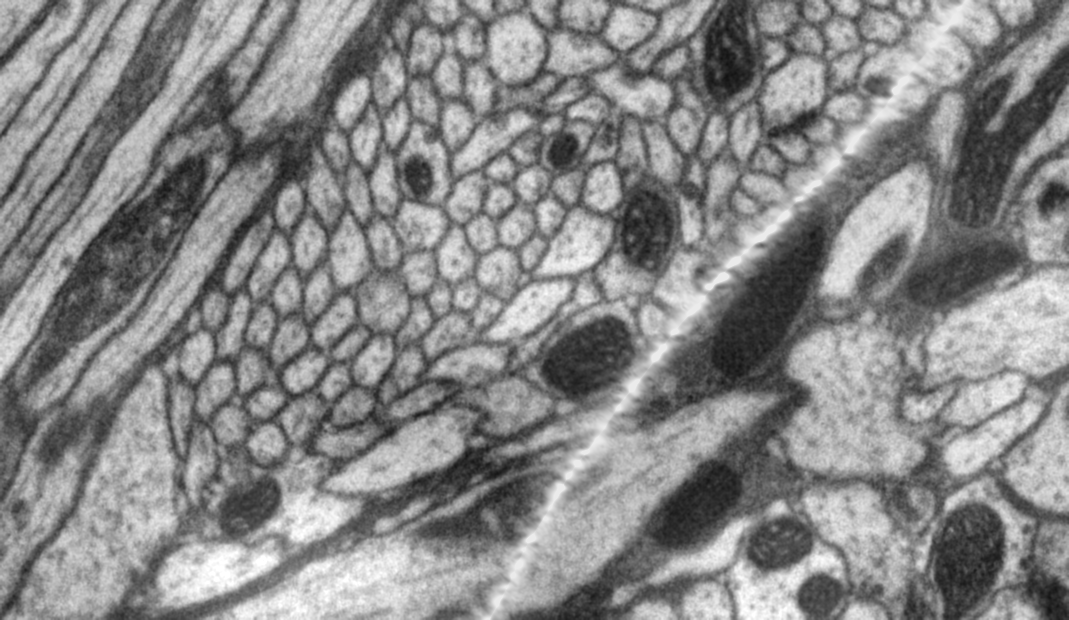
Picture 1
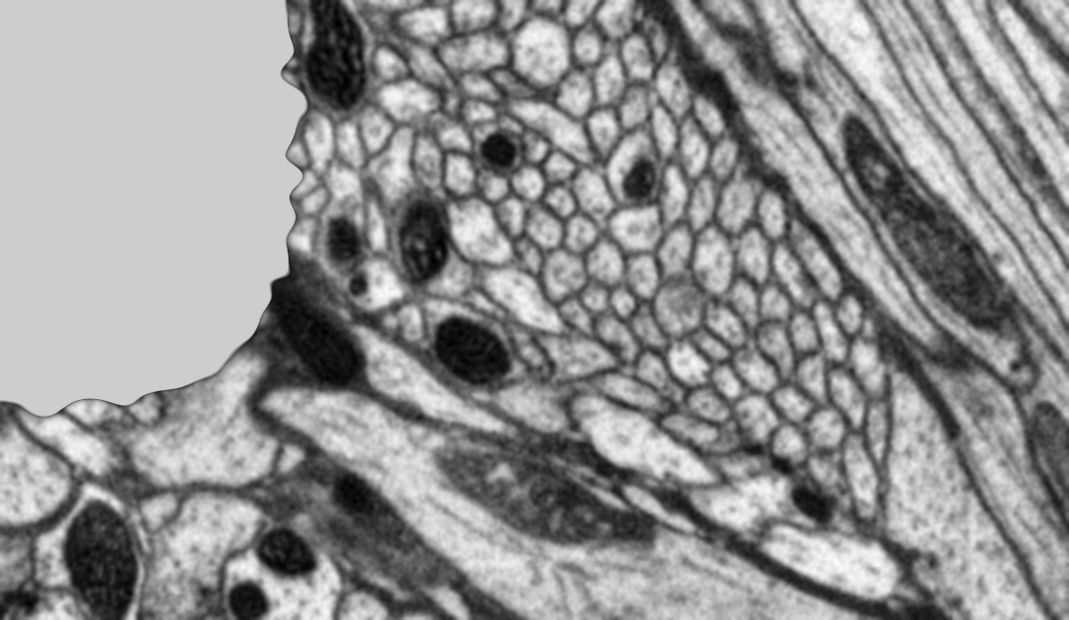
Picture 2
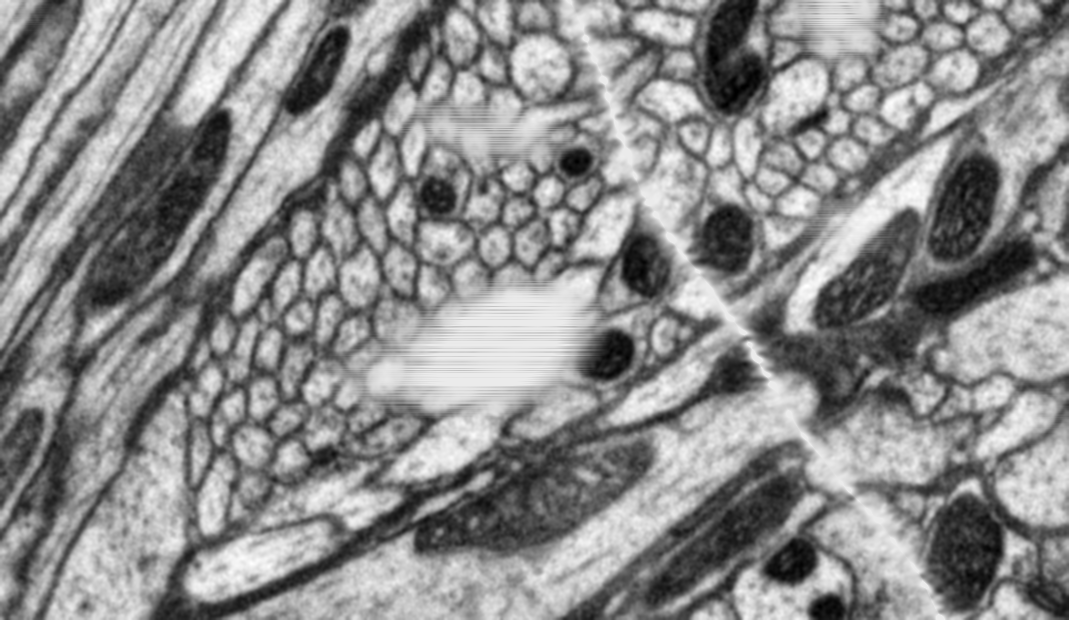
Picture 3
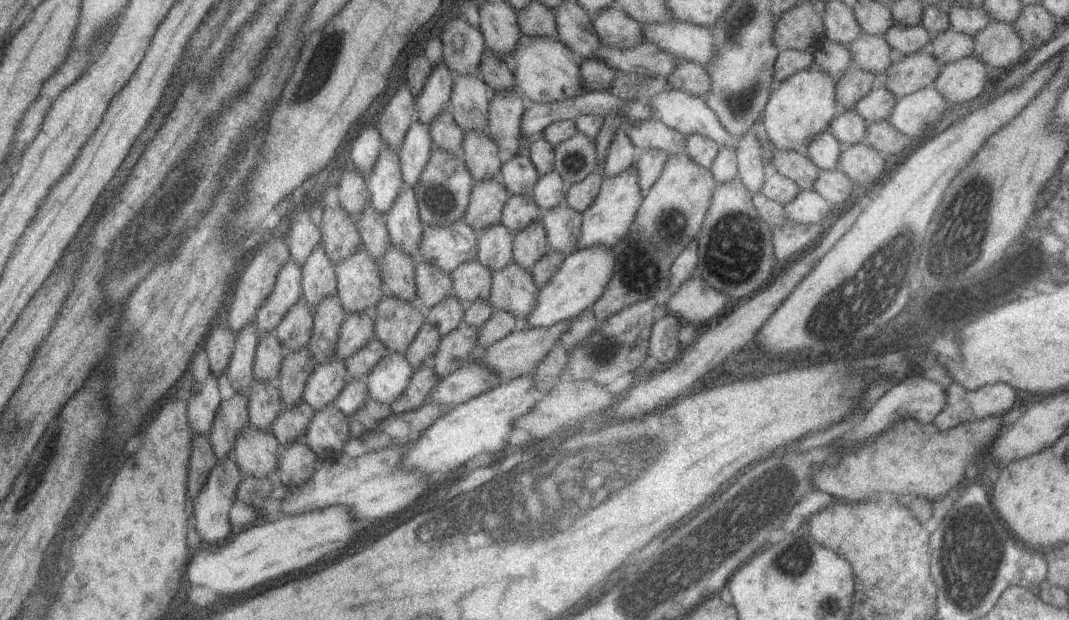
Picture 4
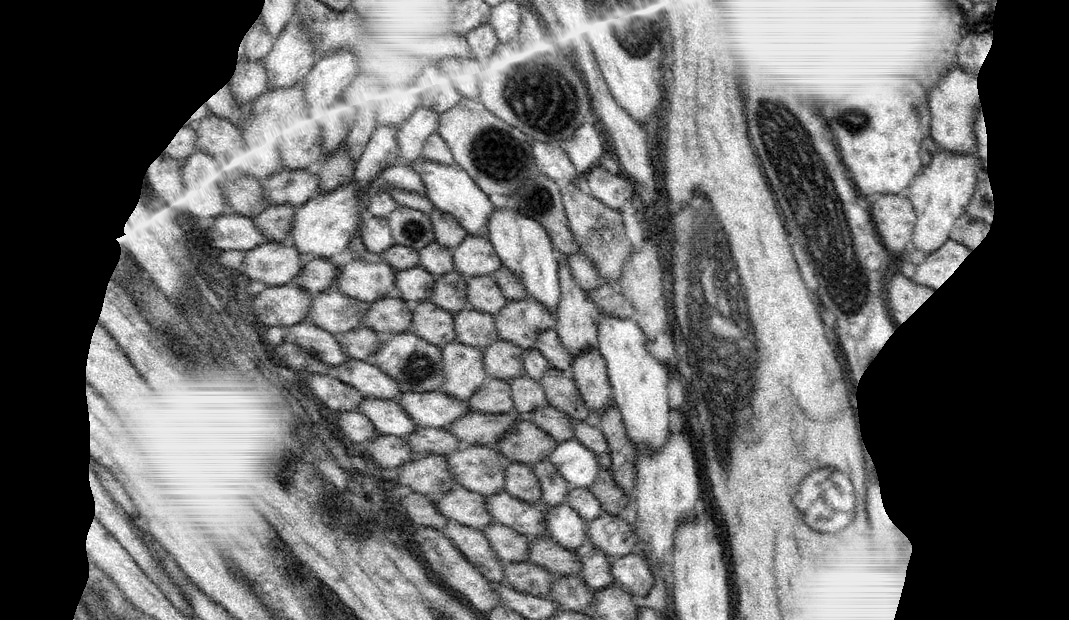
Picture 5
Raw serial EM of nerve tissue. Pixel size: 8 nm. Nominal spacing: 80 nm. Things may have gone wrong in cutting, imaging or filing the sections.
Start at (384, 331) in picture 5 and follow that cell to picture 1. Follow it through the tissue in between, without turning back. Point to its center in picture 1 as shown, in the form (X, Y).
(457, 126)

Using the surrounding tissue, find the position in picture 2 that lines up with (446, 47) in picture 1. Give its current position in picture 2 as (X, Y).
(618, 42)

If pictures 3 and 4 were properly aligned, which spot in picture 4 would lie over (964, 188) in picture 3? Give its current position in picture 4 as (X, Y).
(967, 193)

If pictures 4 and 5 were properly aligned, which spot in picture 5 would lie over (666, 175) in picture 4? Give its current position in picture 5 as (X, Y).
(446, 144)

